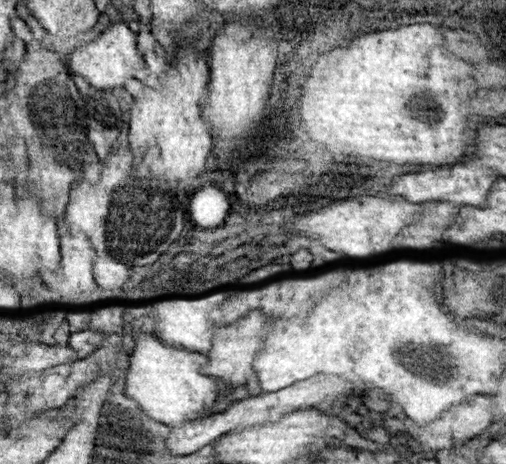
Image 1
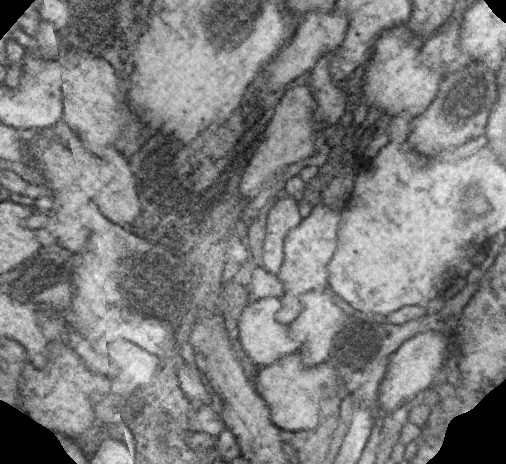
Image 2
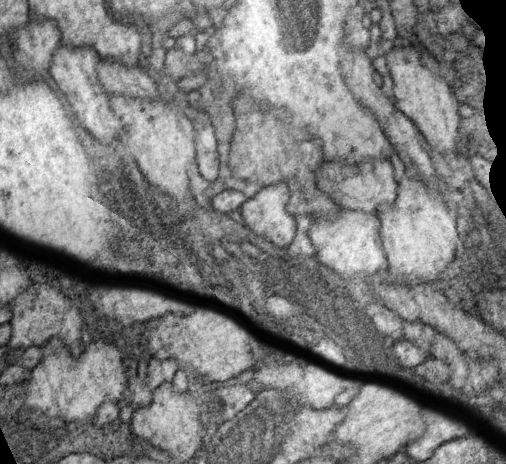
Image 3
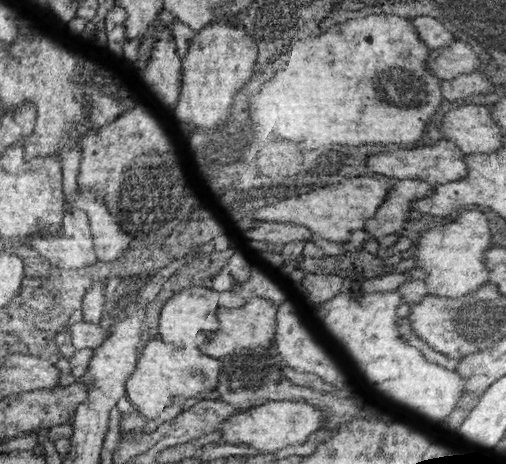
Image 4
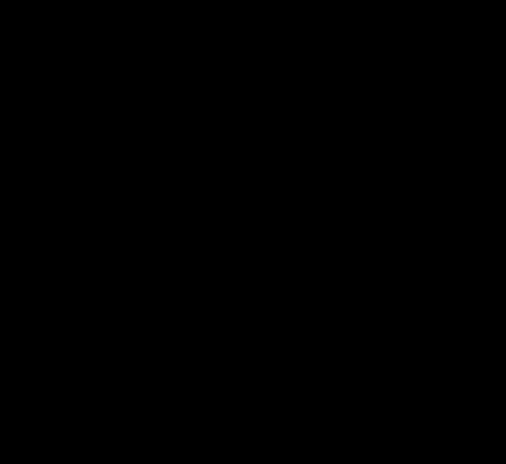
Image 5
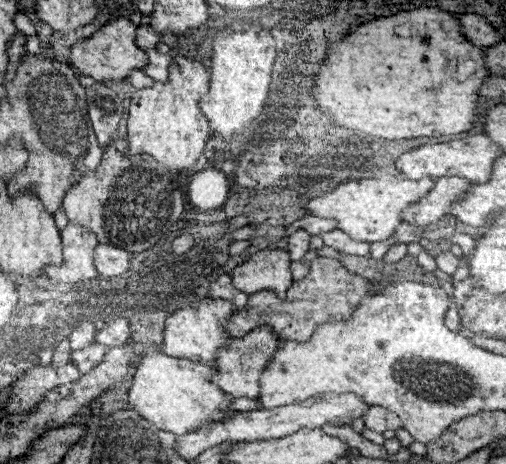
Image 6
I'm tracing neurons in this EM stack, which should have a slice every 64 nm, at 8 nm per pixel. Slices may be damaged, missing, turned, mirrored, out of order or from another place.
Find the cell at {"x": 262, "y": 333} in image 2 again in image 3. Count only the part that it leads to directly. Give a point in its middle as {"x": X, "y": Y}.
{"x": 349, "y": 241}

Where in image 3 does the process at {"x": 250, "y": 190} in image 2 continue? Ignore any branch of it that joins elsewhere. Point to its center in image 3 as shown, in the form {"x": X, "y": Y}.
{"x": 162, "y": 141}

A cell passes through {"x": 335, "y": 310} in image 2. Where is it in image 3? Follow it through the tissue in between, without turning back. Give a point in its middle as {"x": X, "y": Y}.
{"x": 366, "y": 184}

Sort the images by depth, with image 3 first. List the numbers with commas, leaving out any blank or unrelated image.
3, 6, 1, 4, 2

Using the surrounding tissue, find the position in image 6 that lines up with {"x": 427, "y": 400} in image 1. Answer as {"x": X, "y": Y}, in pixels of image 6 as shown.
{"x": 428, "y": 416}

